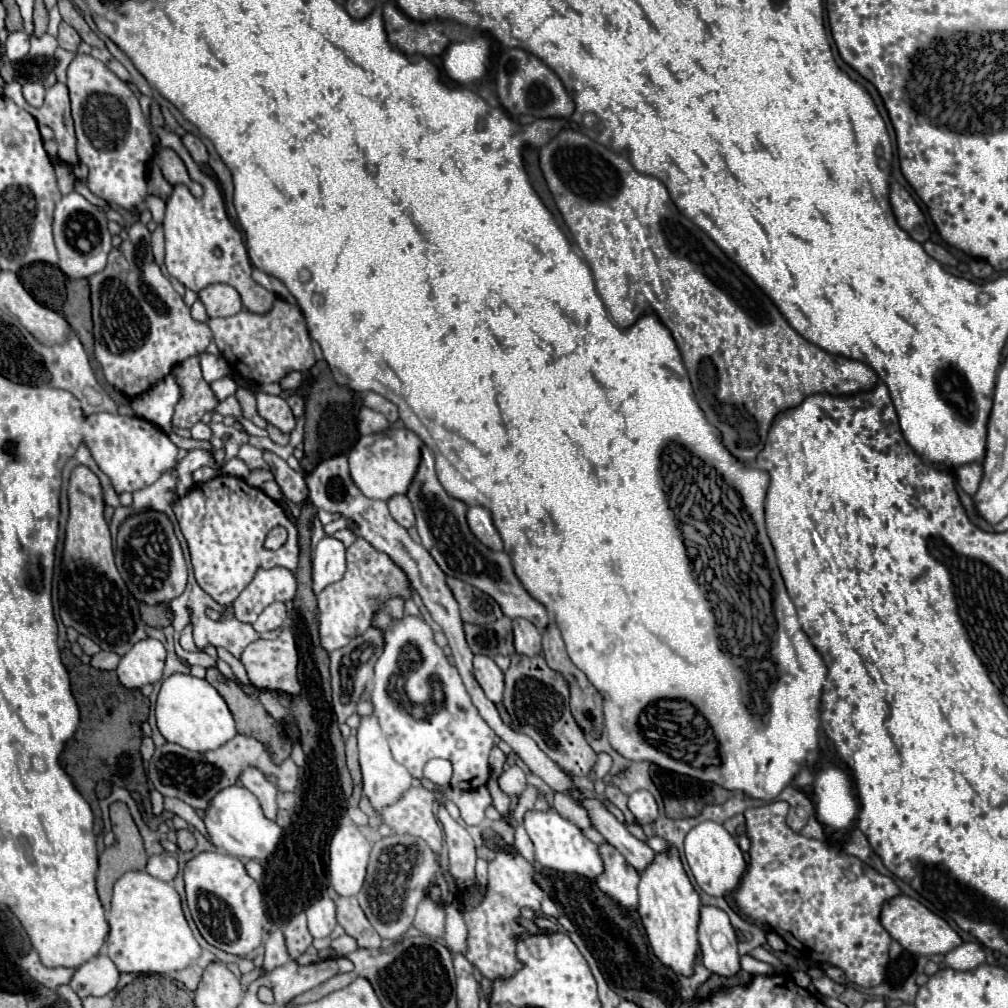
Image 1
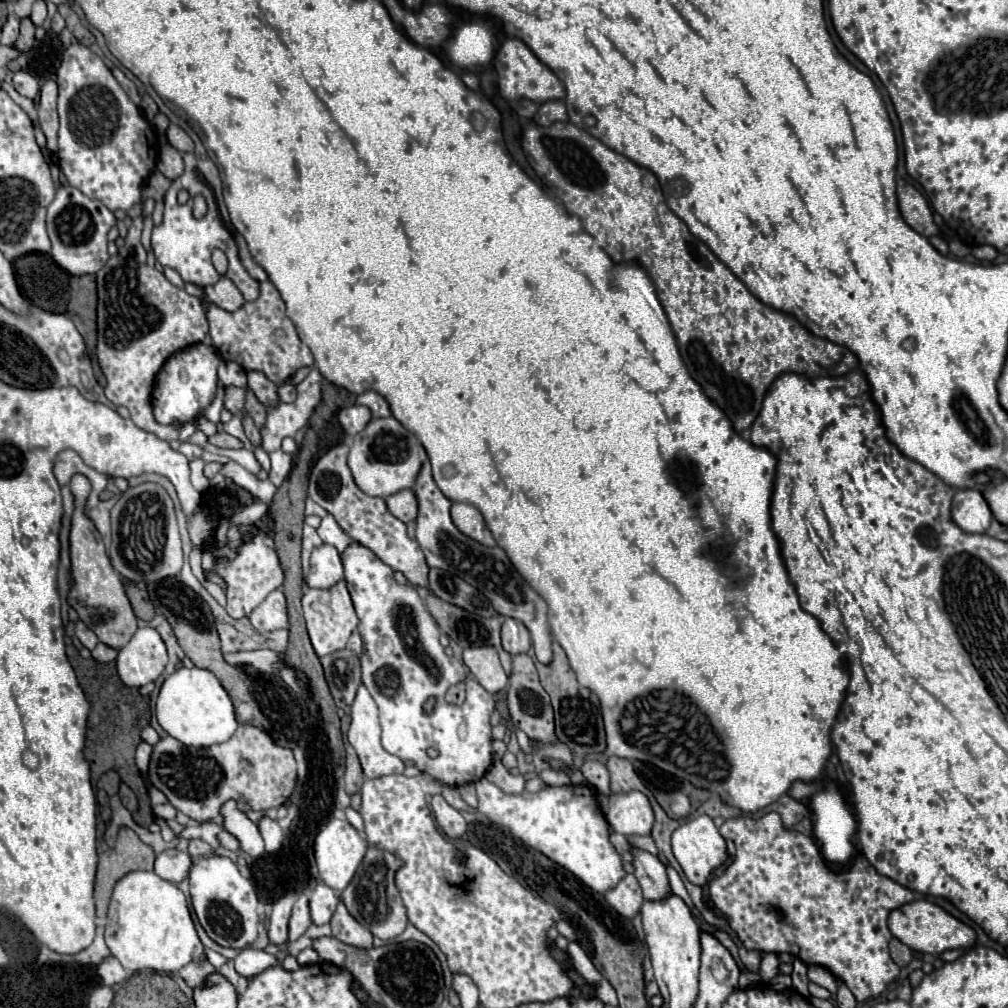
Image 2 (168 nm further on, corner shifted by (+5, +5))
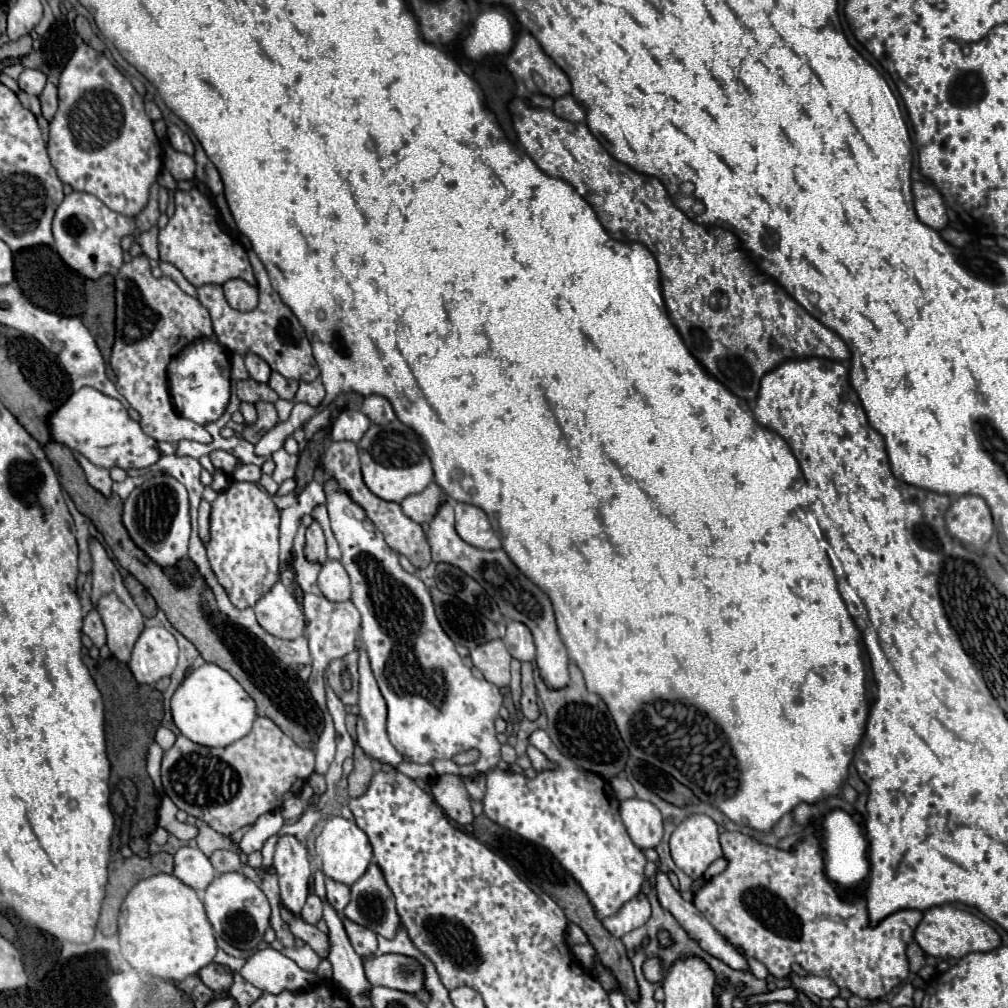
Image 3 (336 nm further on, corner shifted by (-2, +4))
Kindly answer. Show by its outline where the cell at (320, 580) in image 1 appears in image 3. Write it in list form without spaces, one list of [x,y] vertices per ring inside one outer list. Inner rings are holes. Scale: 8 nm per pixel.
[[[327,560],[319,572],[319,590],[331,602],[347,602],[351,598],[351,584],[345,568],[337,560]]]

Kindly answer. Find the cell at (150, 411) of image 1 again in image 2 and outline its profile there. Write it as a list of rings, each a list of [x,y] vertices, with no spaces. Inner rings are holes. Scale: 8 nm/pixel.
[[[192,345],[188,349],[178,351],[172,355],[166,365],[158,371],[158,377],[154,381],[154,393],[152,393],[152,411],[154,419],[160,425],[170,425],[174,419],[190,421],[194,423],[198,415],[210,405],[216,393],[216,369],[220,365],[220,355],[212,345]]]

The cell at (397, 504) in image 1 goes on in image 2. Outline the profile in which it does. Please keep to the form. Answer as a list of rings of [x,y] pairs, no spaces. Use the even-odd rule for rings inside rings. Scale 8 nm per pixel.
[[[404,489],[404,491],[398,491],[390,497],[386,497],[386,505],[388,505],[388,511],[404,523],[416,519],[418,507],[416,507],[416,497],[410,489]]]

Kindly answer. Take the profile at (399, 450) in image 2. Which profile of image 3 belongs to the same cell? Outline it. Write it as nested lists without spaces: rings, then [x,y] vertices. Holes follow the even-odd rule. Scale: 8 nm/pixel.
[[[399,420],[377,426],[371,424],[359,442],[361,472],[367,488],[389,502],[401,502],[411,494],[419,494],[427,484],[433,482],[433,468],[425,452],[423,440]]]

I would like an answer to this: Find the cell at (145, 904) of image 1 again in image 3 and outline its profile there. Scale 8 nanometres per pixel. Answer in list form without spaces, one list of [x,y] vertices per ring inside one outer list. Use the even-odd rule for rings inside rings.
[[[171,874],[141,880],[127,894],[119,914],[119,940],[125,960],[151,976],[181,982],[213,962],[217,942],[199,894]]]

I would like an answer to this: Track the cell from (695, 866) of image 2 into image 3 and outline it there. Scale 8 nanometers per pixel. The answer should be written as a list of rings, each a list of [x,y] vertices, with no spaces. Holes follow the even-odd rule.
[[[705,814],[687,816],[671,834],[671,858],[687,876],[701,878],[707,866],[721,858],[717,824]]]

